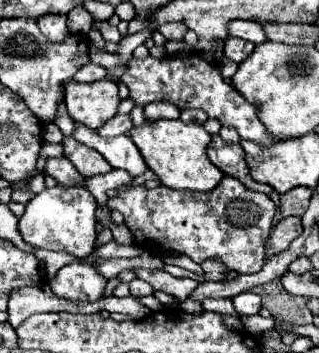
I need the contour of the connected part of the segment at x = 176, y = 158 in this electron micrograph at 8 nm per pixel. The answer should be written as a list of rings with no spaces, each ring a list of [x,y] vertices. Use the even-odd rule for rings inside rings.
[[[155,119],[145,121],[141,127],[133,127],[131,141],[137,145],[147,167],[169,189],[187,191],[211,191],[223,179],[223,173],[209,161],[207,145],[211,135],[199,123],[183,123],[181,119]]]

